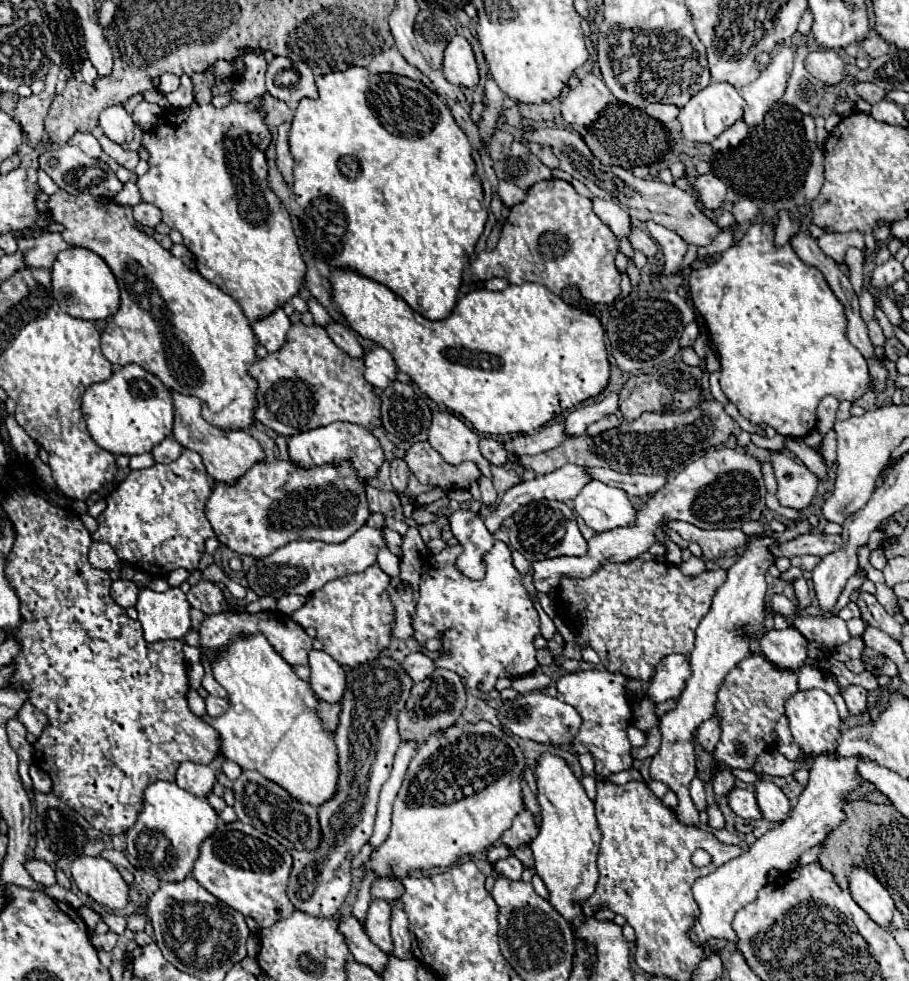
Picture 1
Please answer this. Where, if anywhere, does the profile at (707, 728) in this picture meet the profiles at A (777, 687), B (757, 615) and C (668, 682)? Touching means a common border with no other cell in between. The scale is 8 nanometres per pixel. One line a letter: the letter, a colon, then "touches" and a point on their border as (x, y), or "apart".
A: touches (720, 732)
B: touches (699, 726)
C: apart

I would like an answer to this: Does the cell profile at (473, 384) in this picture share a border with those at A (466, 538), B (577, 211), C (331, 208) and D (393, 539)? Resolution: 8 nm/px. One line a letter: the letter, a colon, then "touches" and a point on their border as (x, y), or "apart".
A: apart
B: touches (536, 282)
C: touches (398, 294)
D: apart

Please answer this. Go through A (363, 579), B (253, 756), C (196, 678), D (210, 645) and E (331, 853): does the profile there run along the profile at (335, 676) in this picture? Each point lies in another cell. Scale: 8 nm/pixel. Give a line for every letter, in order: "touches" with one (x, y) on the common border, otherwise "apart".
A: touches (332, 658)
B: touches (311, 689)
C: apart
D: touches (307, 656)
E: touches (345, 685)

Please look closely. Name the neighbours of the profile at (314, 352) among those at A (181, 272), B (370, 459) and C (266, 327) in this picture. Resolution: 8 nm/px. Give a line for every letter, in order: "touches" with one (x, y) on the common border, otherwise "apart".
A: touches (256, 387)
B: touches (329, 424)
C: touches (283, 341)

